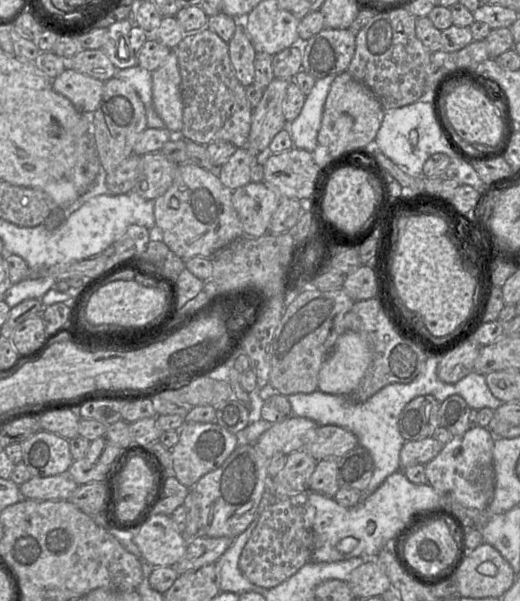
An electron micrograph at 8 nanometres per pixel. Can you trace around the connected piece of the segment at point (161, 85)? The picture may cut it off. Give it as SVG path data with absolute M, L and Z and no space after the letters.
M171 50L164 63L152 71L152 98L156 113L165 127L178 135L183 127L183 105L181 96L181 75L175 50Z

